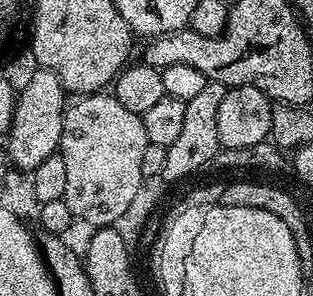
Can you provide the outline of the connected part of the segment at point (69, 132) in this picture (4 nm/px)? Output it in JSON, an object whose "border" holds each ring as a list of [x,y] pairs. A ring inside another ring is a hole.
{"border":[[[113,93],[88,94],[67,105],[66,113],[62,116],[62,135],[58,148],[64,160],[64,168],[68,171],[64,199],[79,223],[87,222],[90,228],[110,228],[124,215],[142,182],[144,148],[149,145],[141,114],[128,112],[128,108],[124,108],[124,104],[120,104]]]}

